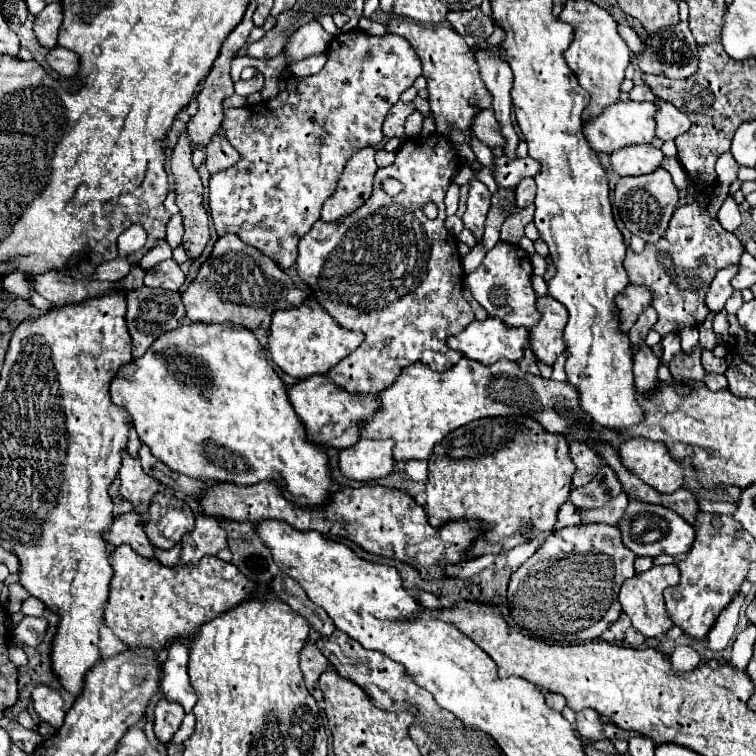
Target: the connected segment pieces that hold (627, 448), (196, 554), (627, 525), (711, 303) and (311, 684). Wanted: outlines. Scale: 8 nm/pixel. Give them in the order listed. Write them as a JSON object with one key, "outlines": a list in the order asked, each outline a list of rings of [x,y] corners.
{"outlines":[[[[634,437],[620,445],[624,467],[660,493],[674,493],[684,483],[682,463],[670,457],[664,443]]],[[[198,515],[194,531],[182,537],[180,561],[186,565],[196,565],[204,555],[218,555],[228,547],[228,535],[222,529],[220,517]]],[[[630,501],[624,519],[620,521],[620,531],[622,531],[622,541],[628,549],[632,549],[636,555],[672,555],[672,557],[682,557],[688,553],[692,541],[694,541],[694,527],[684,521],[684,517],[676,515],[672,509],[664,505],[650,505],[650,503],[640,503],[640,501]]],[[[728,265],[724,269],[720,269],[720,273],[716,273],[714,281],[712,281],[712,287],[710,291],[706,293],[706,305],[710,311],[718,313],[724,309],[724,303],[728,301],[728,297],[732,295],[732,277],[740,271],[740,265]]],[[[306,643],[300,651],[300,669],[304,673],[306,687],[314,695],[316,701],[322,701],[322,693],[320,693],[320,687],[318,687],[318,677],[326,667],[328,667],[328,659],[320,653],[320,649],[314,643]]]]}

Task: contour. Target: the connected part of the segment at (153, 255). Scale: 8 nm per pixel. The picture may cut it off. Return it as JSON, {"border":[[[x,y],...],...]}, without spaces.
{"border":[[[160,239],[144,257],[142,257],[142,267],[146,267],[146,269],[150,269],[150,267],[154,267],[156,263],[160,263],[160,261],[164,261],[164,259],[168,259],[168,257],[172,257],[172,249],[170,249],[170,245],[168,245],[168,241],[166,239]]]}

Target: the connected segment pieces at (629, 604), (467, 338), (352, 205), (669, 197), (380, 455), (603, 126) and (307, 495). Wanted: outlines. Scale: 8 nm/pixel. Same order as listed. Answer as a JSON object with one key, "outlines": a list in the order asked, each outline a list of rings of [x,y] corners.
{"outlines":[[[[656,565],[644,573],[636,573],[632,579],[624,581],[618,601],[622,605],[622,611],[630,617],[632,625],[644,635],[644,637],[658,637],[664,635],[670,627],[672,621],[666,615],[666,607],[664,607],[664,597],[662,591],[670,585],[676,585],[680,579],[680,571],[676,565]]],[[[488,317],[484,321],[472,321],[458,335],[448,337],[448,347],[462,351],[466,357],[492,365],[498,359],[506,357],[510,361],[520,361],[524,349],[530,345],[528,327],[508,329],[498,317]]],[[[364,147],[354,153],[344,167],[336,193],[322,207],[322,219],[328,223],[336,223],[364,205],[372,195],[372,179],[376,169],[378,165],[374,161],[372,147]]],[[[662,167],[656,169],[654,173],[640,177],[620,177],[614,189],[614,203],[620,211],[624,225],[632,235],[642,237],[646,243],[656,243],[664,235],[668,221],[676,209],[676,201],[678,201],[678,189],[670,173]]],[[[360,439],[354,447],[340,451],[338,467],[344,477],[356,481],[372,481],[386,477],[394,469],[392,447],[392,441]]],[[[618,101],[608,107],[600,117],[594,117],[584,123],[584,135],[590,141],[594,151],[618,151],[630,145],[648,145],[654,139],[656,129],[656,103],[636,103],[636,101]]],[[[186,323],[180,329],[172,329],[172,333],[164,333],[164,337],[158,337],[142,357],[136,357],[136,361],[130,361],[128,365],[122,365],[118,369],[116,377],[110,383],[110,397],[118,407],[122,407],[124,411],[130,413],[140,441],[150,447],[152,455],[176,473],[184,473],[184,475],[188,475],[192,479],[200,479],[200,481],[228,481],[228,483],[236,483],[236,485],[254,485],[264,479],[274,479],[280,483],[280,487],[286,487],[288,493],[292,493],[296,497],[304,495],[304,499],[292,499],[292,501],[296,505],[308,505],[308,507],[322,505],[330,495],[330,471],[328,471],[328,459],[326,459],[324,451],[306,439],[304,425],[288,401],[282,379],[276,375],[272,365],[266,361],[266,353],[262,349],[262,345],[256,341],[254,333],[240,325]]]]}

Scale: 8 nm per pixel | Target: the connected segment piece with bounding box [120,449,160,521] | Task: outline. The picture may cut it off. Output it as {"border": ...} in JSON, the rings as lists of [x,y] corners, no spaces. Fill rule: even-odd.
{"border":[[[122,449],[122,469],[120,469],[120,495],[124,499],[128,499],[130,503],[136,505],[136,511],[138,515],[142,515],[142,521],[146,519],[146,511],[148,511],[148,505],[152,501],[152,497],[158,493],[160,489],[160,483],[146,475],[142,471],[142,465],[140,465],[140,459],[138,457],[132,457],[128,453],[128,449]]]}

